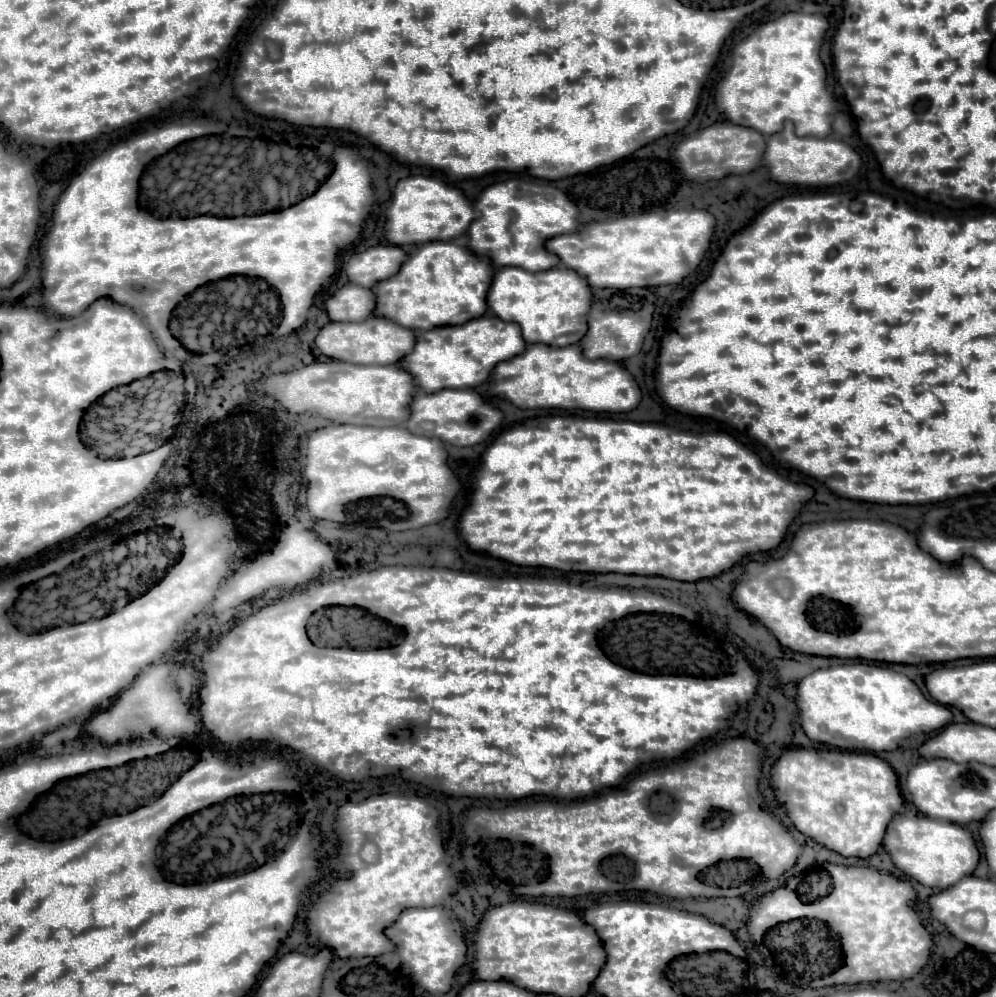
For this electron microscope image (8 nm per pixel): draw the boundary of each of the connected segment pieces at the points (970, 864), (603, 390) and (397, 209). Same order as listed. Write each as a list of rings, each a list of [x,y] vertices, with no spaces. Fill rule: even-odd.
[[[898,814],[890,822],[884,836],[884,850],[904,874],[912,876],[922,886],[938,890],[950,888],[964,876],[970,876],[980,862],[976,840],[968,828],[952,822],[934,820],[922,814]]]
[[[532,344],[524,354],[500,362],[492,374],[492,394],[504,396],[518,408],[560,408],[590,412],[630,412],[642,400],[642,392],[634,376],[614,360],[588,360],[580,344],[552,348],[548,344]]]
[[[408,176],[398,182],[392,204],[386,212],[386,236],[392,244],[424,244],[434,240],[454,240],[462,236],[470,222],[476,218],[474,204],[464,196],[462,190],[448,186],[438,178]]]

